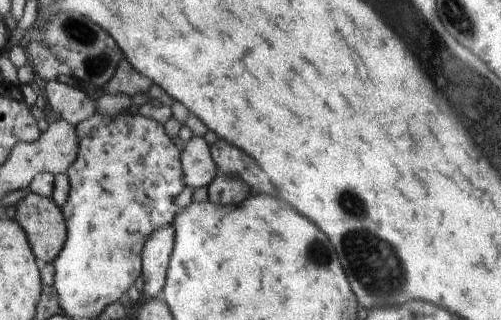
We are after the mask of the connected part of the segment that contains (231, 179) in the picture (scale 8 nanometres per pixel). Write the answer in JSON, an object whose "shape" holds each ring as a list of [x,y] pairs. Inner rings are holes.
{"shape":[[[219,173],[208,186],[208,201],[220,205],[236,206],[251,197],[252,187],[241,177]]]}

